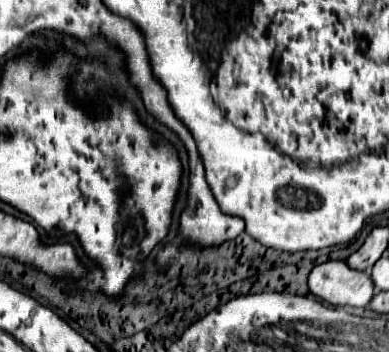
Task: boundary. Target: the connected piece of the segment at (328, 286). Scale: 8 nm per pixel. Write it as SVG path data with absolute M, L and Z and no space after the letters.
M329 260L311 270L309 292L333 306L363 308L373 298L373 282L369 274L351 270L343 260Z

